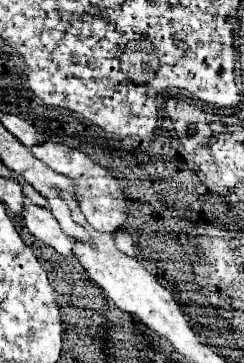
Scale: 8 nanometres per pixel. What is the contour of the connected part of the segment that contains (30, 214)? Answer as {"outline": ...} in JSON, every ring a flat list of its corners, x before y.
{"outline":[[26,198,24,210,20,216,24,220,24,226,28,228,28,232,34,238,50,244,62,258,72,258,74,238,70,238,68,234,62,232,62,228,58,226,56,218,52,216,52,212,48,208,40,208]]}

